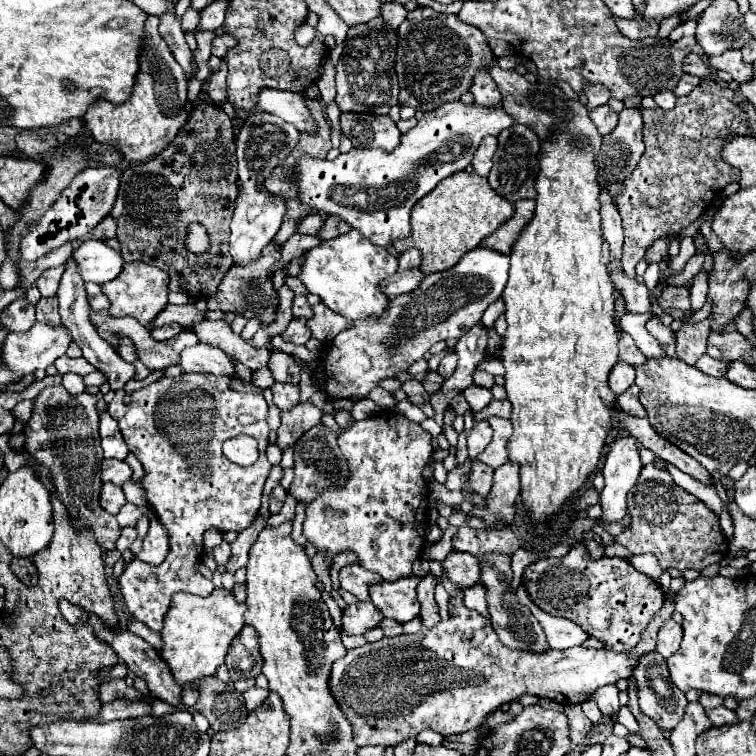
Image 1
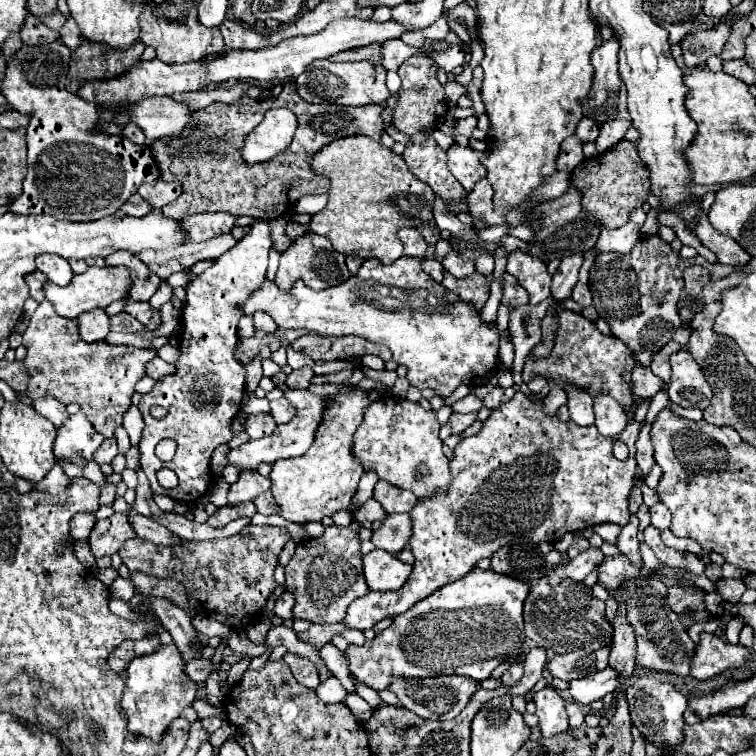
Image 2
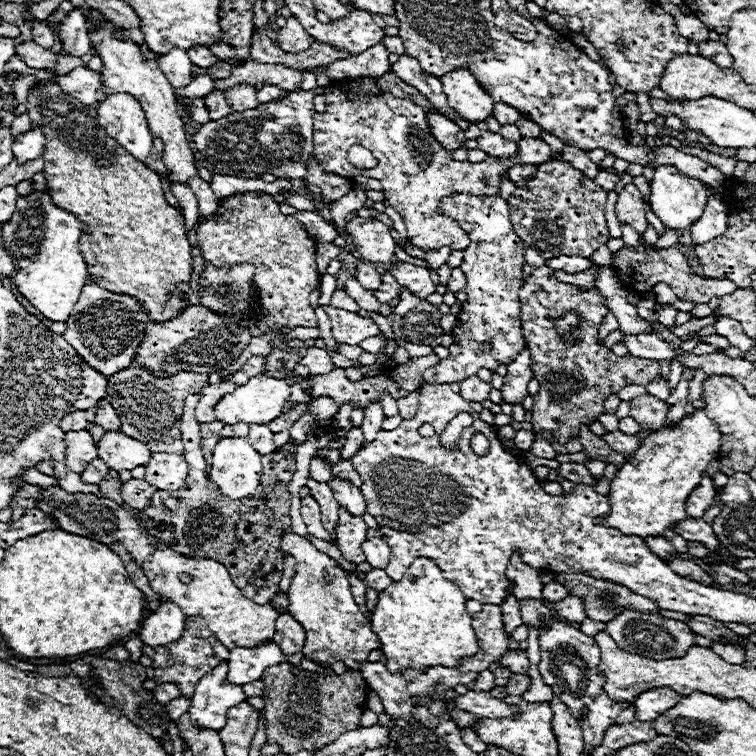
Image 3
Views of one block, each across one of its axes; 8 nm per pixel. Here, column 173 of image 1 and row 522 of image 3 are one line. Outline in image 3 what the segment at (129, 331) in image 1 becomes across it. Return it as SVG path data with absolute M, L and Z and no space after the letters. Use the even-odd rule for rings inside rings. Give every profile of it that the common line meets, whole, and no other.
M340 506L340 520L336 528L336 540L338 550L342 556L354 564L364 562L362 542L366 540L366 522L360 516L352 516L346 508Z

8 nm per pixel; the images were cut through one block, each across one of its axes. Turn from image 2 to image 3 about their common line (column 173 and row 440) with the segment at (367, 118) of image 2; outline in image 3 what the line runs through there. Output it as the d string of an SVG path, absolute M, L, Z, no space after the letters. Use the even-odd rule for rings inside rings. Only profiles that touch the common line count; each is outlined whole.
M128 368L118 372L108 380L108 402L116 408L120 416L120 432L144 440L152 452L176 452L184 454L180 440L180 418L184 408L184 398L188 394L200 392L208 386L208 374L196 372L178 372L172 378L154 378L144 368ZM212 422L212 424L200 424L200 428L202 428L202 450L204 450L206 460L210 462L212 448L220 440L220 430L224 428L224 424L222 422Z

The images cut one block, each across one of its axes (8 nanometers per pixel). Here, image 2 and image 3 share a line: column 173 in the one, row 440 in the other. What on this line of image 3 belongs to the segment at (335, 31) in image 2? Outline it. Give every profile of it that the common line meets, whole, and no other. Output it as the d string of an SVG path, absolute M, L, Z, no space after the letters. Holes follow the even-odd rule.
M88 430L66 432L66 466L70 470L80 474L94 458L98 458L98 446Z

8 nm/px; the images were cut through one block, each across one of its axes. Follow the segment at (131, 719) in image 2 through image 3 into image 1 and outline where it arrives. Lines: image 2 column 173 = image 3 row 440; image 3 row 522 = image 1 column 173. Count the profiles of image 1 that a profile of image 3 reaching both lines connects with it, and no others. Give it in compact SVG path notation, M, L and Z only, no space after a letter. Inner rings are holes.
M216 588L210 596L194 596L194 594L176 594L172 606L164 618L164 628L160 632L164 646L160 656L170 666L172 676L178 684L190 684L206 676L214 676L216 668L224 664L224 656L230 648L230 642L244 628L244 612L246 604L236 602L232 590Z

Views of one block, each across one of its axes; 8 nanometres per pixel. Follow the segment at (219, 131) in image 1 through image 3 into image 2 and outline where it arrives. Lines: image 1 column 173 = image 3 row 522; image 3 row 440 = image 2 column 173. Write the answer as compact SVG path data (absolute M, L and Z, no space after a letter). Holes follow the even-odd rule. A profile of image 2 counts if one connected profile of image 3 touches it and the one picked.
M158 180L156 184L142 184L142 186L138 188L138 192L140 192L140 196L142 196L152 208L162 208L162 206L174 202L174 200L180 196L182 188L180 188L178 182Z

